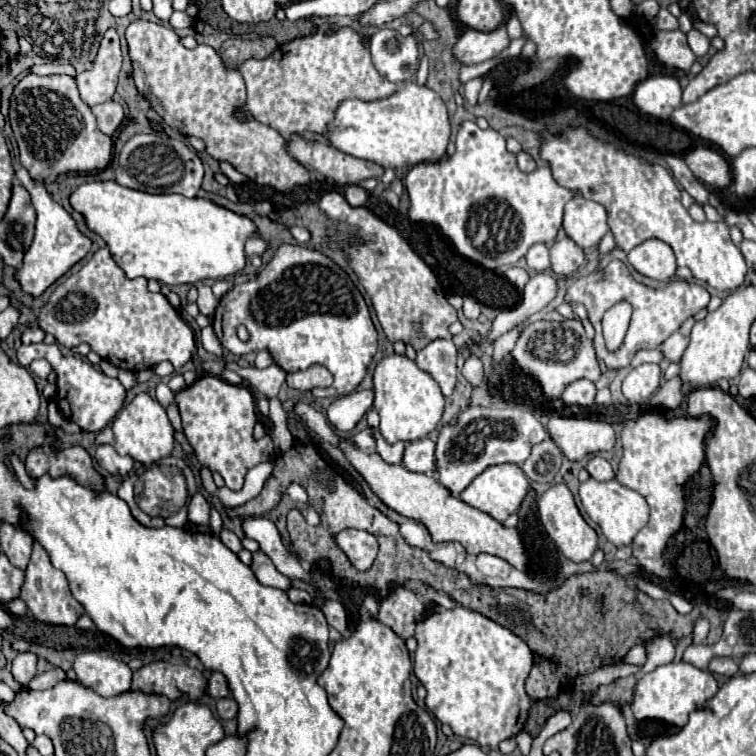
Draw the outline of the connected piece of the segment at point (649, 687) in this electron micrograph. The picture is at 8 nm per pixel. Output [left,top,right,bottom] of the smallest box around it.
[631,663,717,727]

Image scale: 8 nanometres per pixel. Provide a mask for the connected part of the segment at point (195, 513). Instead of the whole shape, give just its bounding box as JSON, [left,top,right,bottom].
[189,493,211,525]

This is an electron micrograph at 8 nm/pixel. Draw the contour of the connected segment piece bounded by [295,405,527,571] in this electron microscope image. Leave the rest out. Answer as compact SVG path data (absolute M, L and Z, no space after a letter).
M299 405L295 411L309 429L313 429L321 439L325 439L327 443L339 447L347 461L363 475L363 479L369 483L369 487L373 489L373 493L393 511L397 511L403 517L415 519L419 523L423 523L429 533L433 543L441 543L441 541L457 541L461 543L467 553L479 555L479 553L489 553L489 555L497 555L501 559L505 559L507 563L511 563L513 567L525 571L527 567L527 553L523 549L523 541L517 529L507 529L503 527L499 521L495 521L491 515L467 505L465 501L453 497L437 479L433 479L433 475L425 475L425 473L413 473L407 471L403 465L389 465L385 463L377 453L363 453L357 445L347 443L341 435L337 435L325 421L325 417L321 417L321 413L317 413L313 407L309 405Z

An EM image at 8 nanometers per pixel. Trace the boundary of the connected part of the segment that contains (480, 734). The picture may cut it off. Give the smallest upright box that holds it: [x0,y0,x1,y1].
[413,607,533,747]

